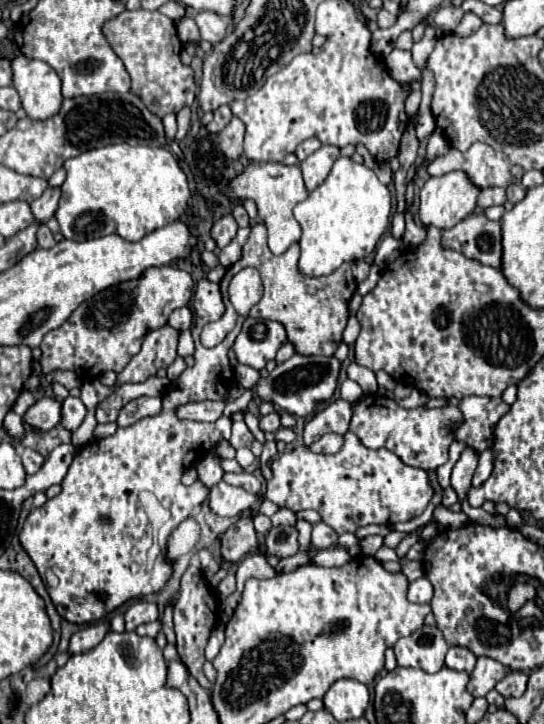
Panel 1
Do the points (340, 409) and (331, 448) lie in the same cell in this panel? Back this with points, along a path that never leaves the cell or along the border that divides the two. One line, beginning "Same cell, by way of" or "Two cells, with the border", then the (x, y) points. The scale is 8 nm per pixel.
Two cells, with the border (309, 447), (311, 444), (313, 444), (314, 441), (319, 440), (319, 438), (321, 438), (321, 436), (324, 436), (326, 433), (337, 433), (344, 435)

